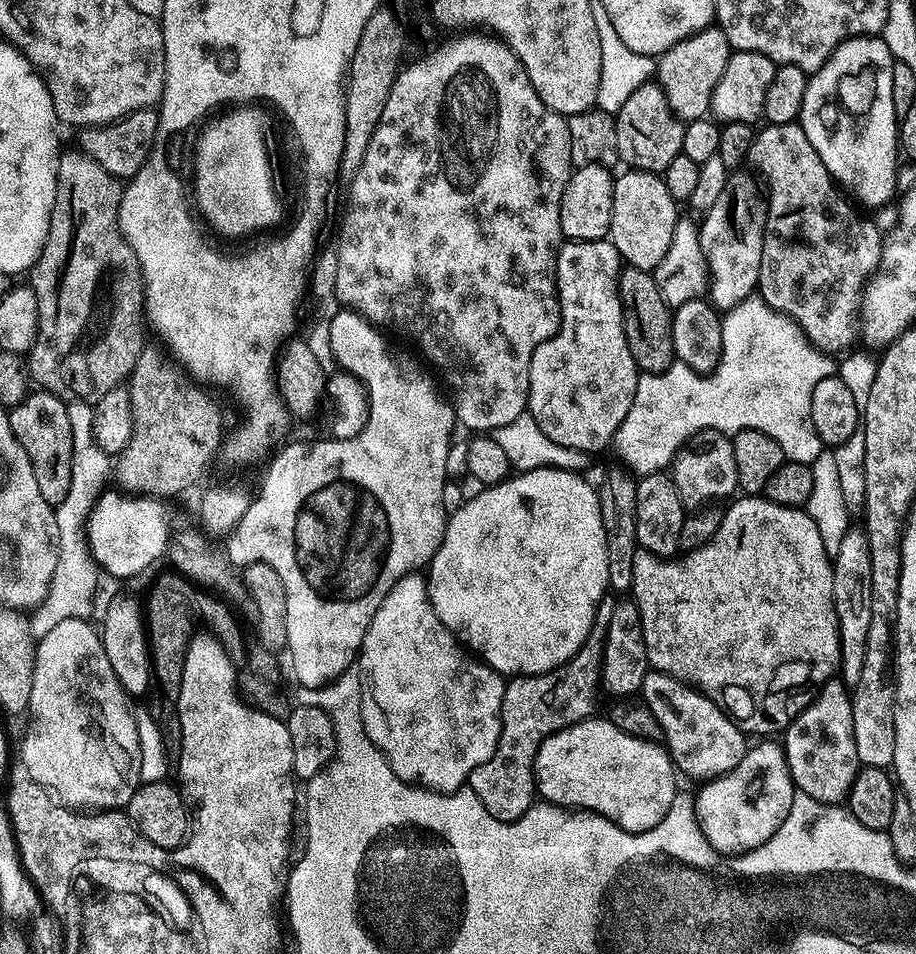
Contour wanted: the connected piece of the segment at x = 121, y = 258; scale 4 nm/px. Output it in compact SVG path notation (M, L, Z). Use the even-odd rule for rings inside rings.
M73 150L61 151L58 162L58 174L56 175L56 197L52 207L52 217L50 218L50 230L44 243L42 254L37 258L36 265L30 269L30 287L38 298L38 334L31 352L27 353L28 371L32 373L32 379L43 391L52 392L59 396L61 400L67 402L74 398L80 398L89 402L105 396L108 392L117 391L132 375L134 362L138 362L140 353L146 347L144 336L140 333L140 320L142 324L143 302L144 302L144 276L140 273L140 263L134 254L132 247L126 242L126 238L120 232L120 194L122 184L117 177L111 176L94 158L90 158L86 153Z

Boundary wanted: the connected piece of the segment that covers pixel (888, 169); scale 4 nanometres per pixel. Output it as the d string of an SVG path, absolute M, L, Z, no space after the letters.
M879 35L854 36L841 42L827 62L809 75L798 117L800 129L806 138L810 138L810 146L818 150L818 158L822 158L822 166L826 166L841 189L847 190L853 197L856 195L868 208L886 203L896 192L898 117L894 110L894 98L890 98L890 78L894 74L892 53L894 48Z

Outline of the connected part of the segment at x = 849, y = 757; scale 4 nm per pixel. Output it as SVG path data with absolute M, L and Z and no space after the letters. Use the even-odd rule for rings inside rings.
M840 678L825 680L818 692L820 697L809 708L791 717L782 733L782 747L797 789L823 804L839 805L862 767L852 725L852 698Z

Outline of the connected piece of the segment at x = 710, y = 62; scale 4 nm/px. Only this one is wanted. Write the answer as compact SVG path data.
M709 26L700 32L695 32L693 36L687 36L673 48L667 48L663 56L659 57L654 76L660 89L664 91L670 110L680 121L702 120L709 115L714 86L718 86L718 78L722 78L722 70L726 70L726 62L733 51L724 31L718 26Z

